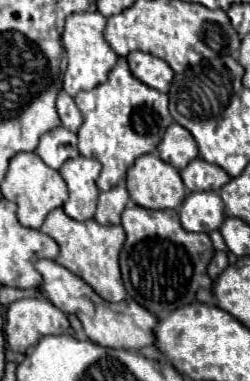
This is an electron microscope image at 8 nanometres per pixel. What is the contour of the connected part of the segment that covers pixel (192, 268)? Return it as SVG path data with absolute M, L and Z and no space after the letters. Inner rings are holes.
M133 205L123 211L121 225L127 233L127 241L119 255L121 277L129 297L141 303L141 307L163 319L171 311L193 303L199 289L211 287L213 281L207 275L207 263L215 253L211 239L207 233L193 235L185 231L177 219L177 211L151 211Z

